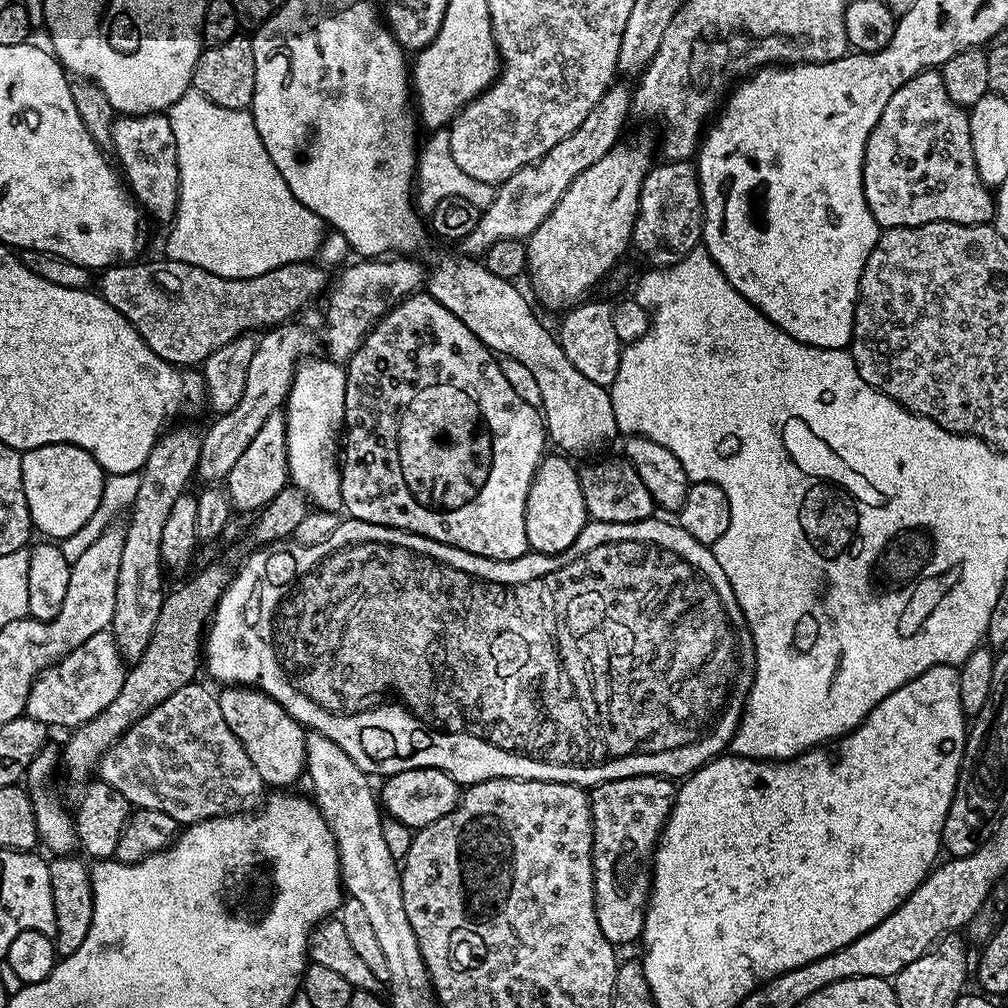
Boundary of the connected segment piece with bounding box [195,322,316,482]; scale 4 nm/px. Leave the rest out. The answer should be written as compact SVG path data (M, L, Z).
M300 322L278 324L269 328L257 339L254 358L246 369L246 388L242 390L242 402L234 410L223 412L215 417L216 421L202 432L201 456L195 475L204 482L220 482L230 474L234 462L246 451L246 446L254 442L254 434L266 423L270 414L285 407L288 391L296 373L296 365L311 357L316 348L316 332Z

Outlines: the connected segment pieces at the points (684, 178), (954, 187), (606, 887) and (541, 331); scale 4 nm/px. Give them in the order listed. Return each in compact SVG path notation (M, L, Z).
M669 160L649 168L642 182L631 247L637 248L649 260L649 265L677 264L679 260L686 258L686 254L698 247L703 231L704 203L695 163Z
M936 70L919 72L886 102L886 110L882 110L882 118L878 118L864 147L862 182L870 214L874 214L881 229L918 226L926 222L986 224L996 214L993 189L982 182L974 162L968 112L946 94L944 77Z
M631 776L604 780L591 789L594 906L598 926L613 946L632 944L635 940L637 943L643 937L648 897L652 890L656 844L676 801L676 789L677 785L667 776Z
M459 255L437 262L436 269L426 280L428 295L442 302L442 306L446 306L446 310L450 310L450 314L454 314L454 318L465 324L493 353L518 358L518 362L534 374L542 390L547 439L551 443L553 440L561 453L576 457L610 443L618 436L611 391L605 385L590 382L586 374L574 367L574 362L566 358L553 329L551 332L536 317L533 301L528 301L512 280L503 280L492 274L479 259Z

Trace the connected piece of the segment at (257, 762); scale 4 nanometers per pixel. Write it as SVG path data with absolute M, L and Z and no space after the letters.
M228 686L222 691L217 697L222 716L235 737L242 742L265 785L288 788L299 776L301 779L306 770L305 742L308 737L304 726L264 692L247 686Z

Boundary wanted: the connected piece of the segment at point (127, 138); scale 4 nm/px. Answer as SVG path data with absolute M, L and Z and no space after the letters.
M151 112L145 116L120 116L112 123L111 151L116 152L115 163L137 205L147 215L149 212L154 219L161 220L164 226L171 225L172 219L176 217L176 207L180 197L180 179L178 178L178 150L174 142L174 130L170 126L167 115Z

